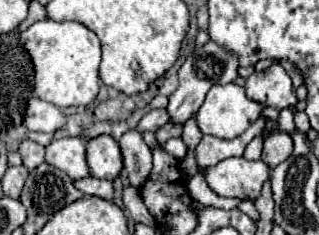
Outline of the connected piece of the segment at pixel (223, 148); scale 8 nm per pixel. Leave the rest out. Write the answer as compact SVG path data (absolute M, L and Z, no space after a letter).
M260 116L244 134L240 134L240 136L234 138L234 140L220 140L220 138L216 138L216 136L202 136L200 144L196 146L198 166L200 166L200 168L208 168L208 166L218 164L220 160L226 160L226 158L232 158L232 156L242 156L246 144L248 144L254 136L262 134L266 122L268 122L268 118L266 118L266 116Z

